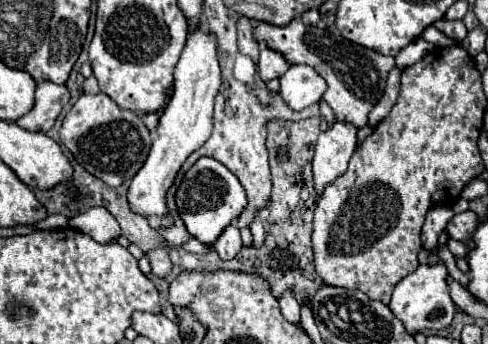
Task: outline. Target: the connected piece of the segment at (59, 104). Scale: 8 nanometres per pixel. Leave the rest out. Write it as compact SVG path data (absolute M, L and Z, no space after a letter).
M50 81L38 83L36 87L36 103L30 113L20 117L16 123L28 131L46 133L52 129L56 117L60 115L62 107L68 103L70 91L66 85L56 85Z

